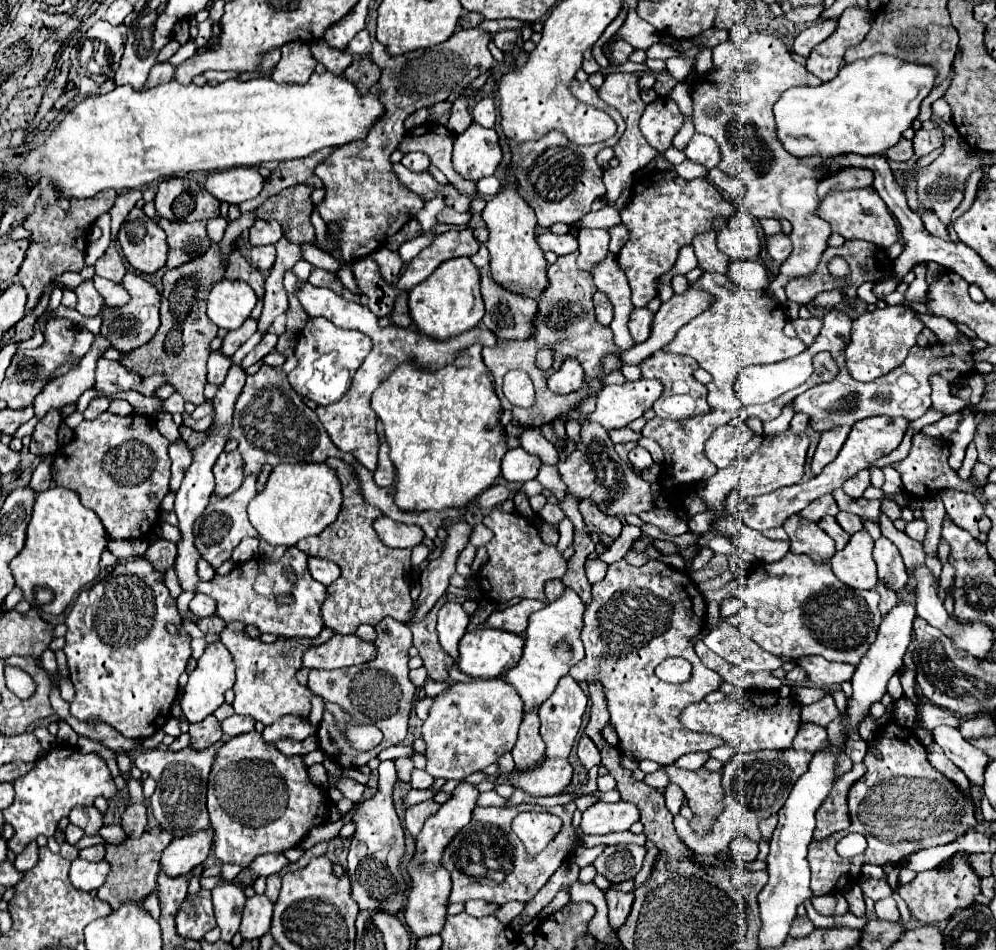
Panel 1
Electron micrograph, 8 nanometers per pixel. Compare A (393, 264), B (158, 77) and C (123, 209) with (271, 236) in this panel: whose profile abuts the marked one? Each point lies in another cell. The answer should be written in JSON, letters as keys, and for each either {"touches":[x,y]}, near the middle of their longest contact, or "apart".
{"A":"apart","B":"apart","C":"apart"}

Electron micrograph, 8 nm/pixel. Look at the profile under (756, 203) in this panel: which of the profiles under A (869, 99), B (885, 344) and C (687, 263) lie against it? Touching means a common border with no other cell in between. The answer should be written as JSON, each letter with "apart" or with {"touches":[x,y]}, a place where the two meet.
{"A":{"touches":[776,124]},"B":"apart","C":"apart"}

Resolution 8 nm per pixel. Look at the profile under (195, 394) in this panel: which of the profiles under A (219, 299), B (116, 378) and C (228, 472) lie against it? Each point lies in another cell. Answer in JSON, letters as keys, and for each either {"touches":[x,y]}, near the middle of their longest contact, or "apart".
{"A":{"touches":[206,304]},"B":{"touches":[128,370]},"C":"apart"}

